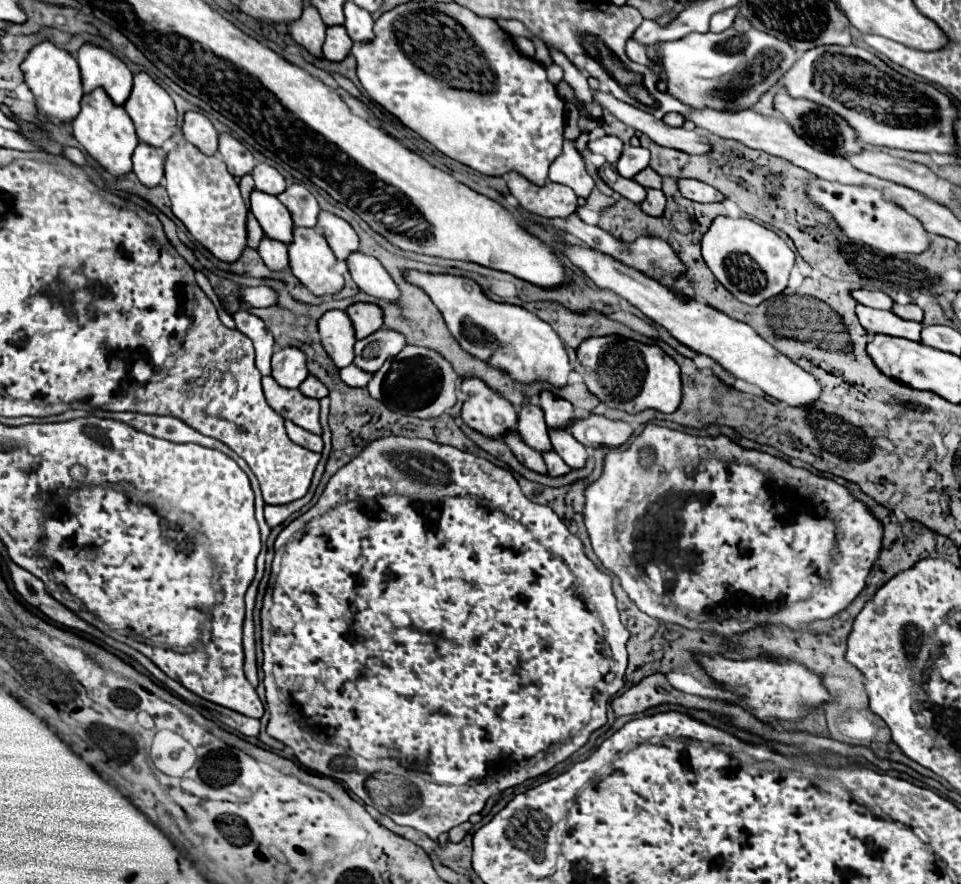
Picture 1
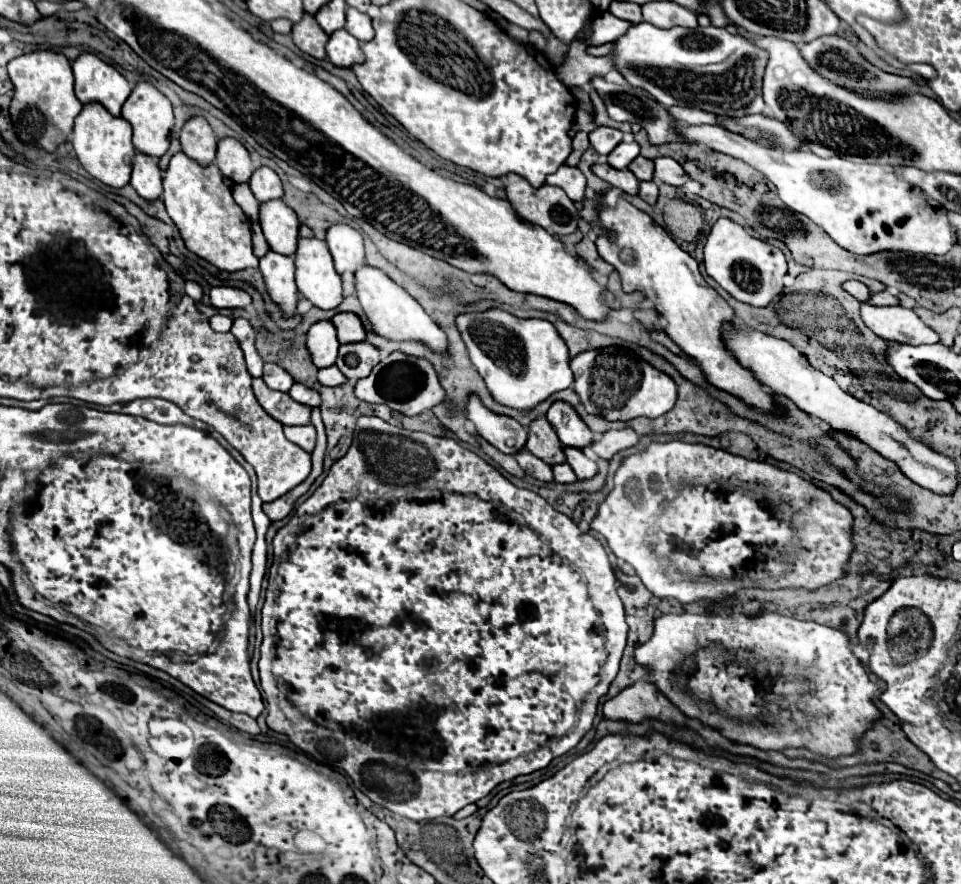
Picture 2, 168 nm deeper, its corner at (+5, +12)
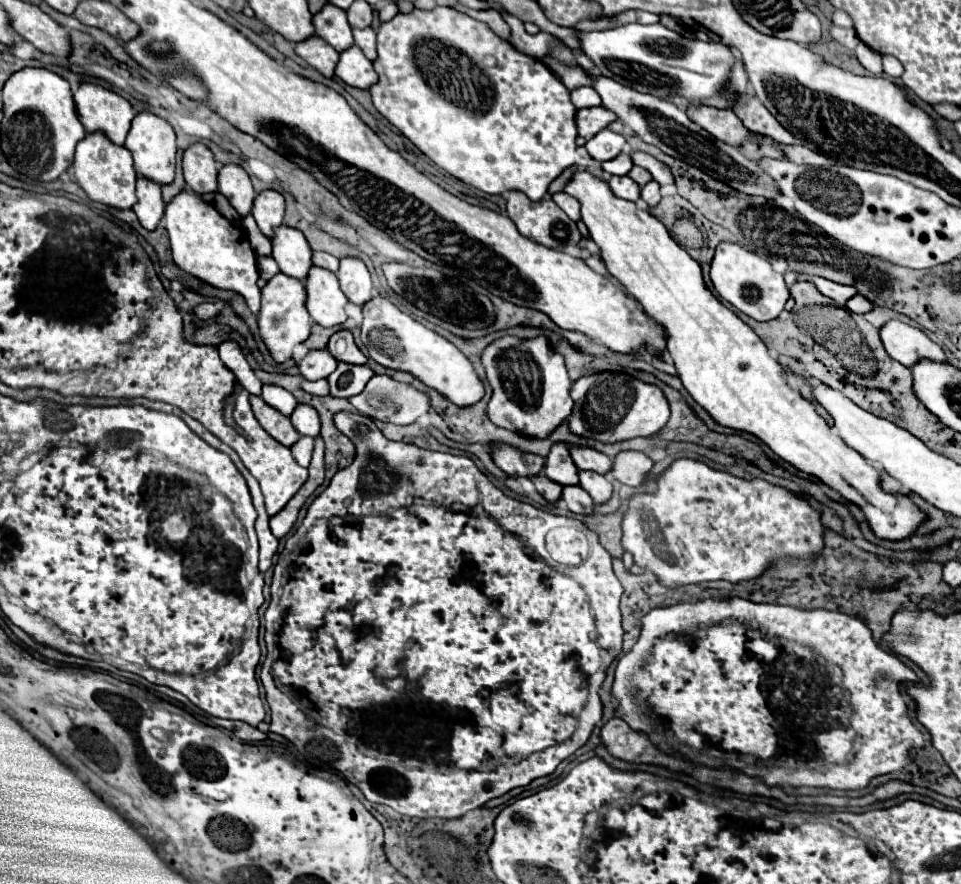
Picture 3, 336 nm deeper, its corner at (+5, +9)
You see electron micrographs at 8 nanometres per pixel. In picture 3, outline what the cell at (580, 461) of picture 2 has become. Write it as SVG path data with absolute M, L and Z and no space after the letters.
M580 471L580 485L598 505L610 501L612 497L612 483L604 475L596 475L594 471Z

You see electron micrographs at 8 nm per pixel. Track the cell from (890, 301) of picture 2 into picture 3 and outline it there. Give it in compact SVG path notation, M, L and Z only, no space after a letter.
M862 295L850 297L850 301L846 303L846 307L848 307L852 313L868 313L868 311L872 309L872 305L868 303L868 299L864 299Z

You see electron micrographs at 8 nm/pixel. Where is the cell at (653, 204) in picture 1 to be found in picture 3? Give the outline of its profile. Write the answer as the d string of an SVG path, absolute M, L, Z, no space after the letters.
M650 181L648 185L644 185L644 187L642 187L642 199L644 199L650 207L658 205L658 201L660 201L660 185L658 185L656 181Z

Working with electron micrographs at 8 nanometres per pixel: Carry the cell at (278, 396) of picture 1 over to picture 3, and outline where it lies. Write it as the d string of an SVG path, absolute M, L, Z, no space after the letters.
M252 395L250 405L252 405L254 417L258 419L258 423L278 443L282 443L284 447L292 447L300 439L300 435L296 435L296 431L294 431L294 427L290 423L290 419L284 419L284 415L280 415L278 411L272 411L272 407L266 407L262 397Z

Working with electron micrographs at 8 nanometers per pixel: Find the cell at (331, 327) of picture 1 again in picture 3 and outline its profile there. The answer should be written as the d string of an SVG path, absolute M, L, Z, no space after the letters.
M328 349L322 351L310 351L300 363L300 375L306 381L318 381L318 379L326 379L330 373L336 371L336 361L332 361L332 357L328 355Z

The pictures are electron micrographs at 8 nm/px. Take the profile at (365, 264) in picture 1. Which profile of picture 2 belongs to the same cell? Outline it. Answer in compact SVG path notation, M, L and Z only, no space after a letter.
M362 264L354 274L354 282L356 282L360 304L362 304L364 312L366 312L366 316L368 316L368 320L372 322L372 328L378 334L382 334L382 336L386 336L390 340L420 340L426 346L430 346L432 350L436 350L436 352L446 352L448 340L446 340L446 334L442 332L442 328L388 274L384 274L376 266Z

